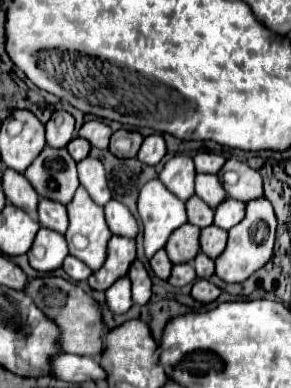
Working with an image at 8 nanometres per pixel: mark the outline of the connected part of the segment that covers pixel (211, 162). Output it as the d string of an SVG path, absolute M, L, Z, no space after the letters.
M196 153L194 155L194 165L198 173L218 173L224 161L226 159L216 153Z

